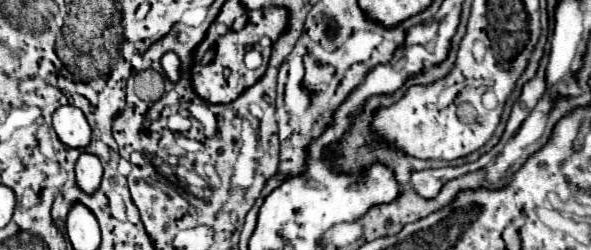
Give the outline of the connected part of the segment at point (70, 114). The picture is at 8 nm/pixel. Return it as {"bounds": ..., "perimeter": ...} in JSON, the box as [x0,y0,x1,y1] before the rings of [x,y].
{"bounds":[52,106,90,148],"perimeter":[[[60,106],[52,114],[52,126],[58,138],[70,148],[84,148],[90,144],[90,124],[76,106]]]}

